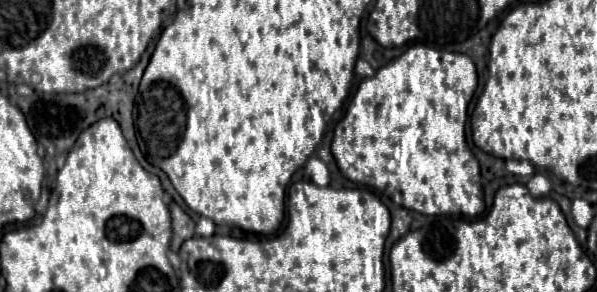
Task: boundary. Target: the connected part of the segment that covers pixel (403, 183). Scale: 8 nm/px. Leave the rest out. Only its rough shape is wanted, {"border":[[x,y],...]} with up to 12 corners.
{"border":[[423,44],[365,78],[331,152],[427,214],[483,214],[469,56]]}

